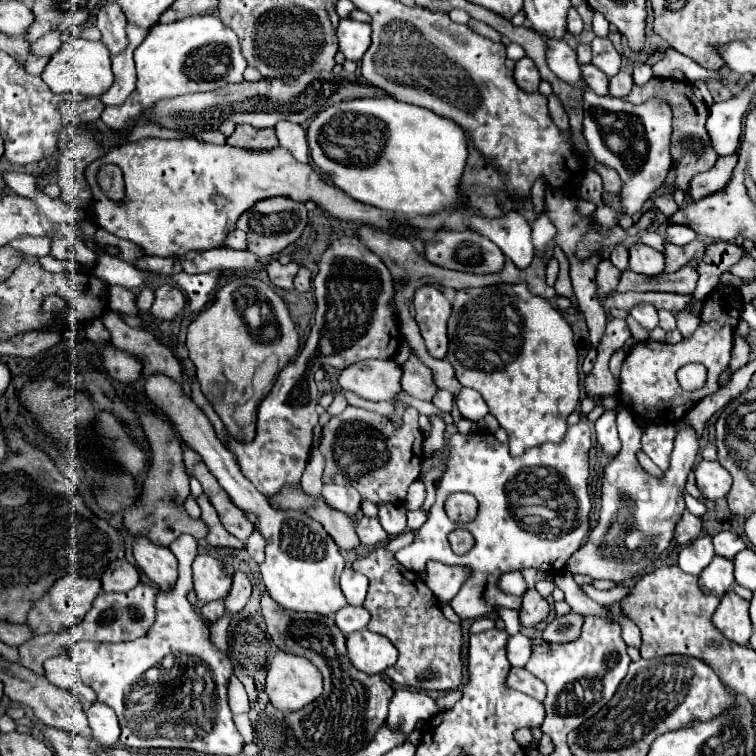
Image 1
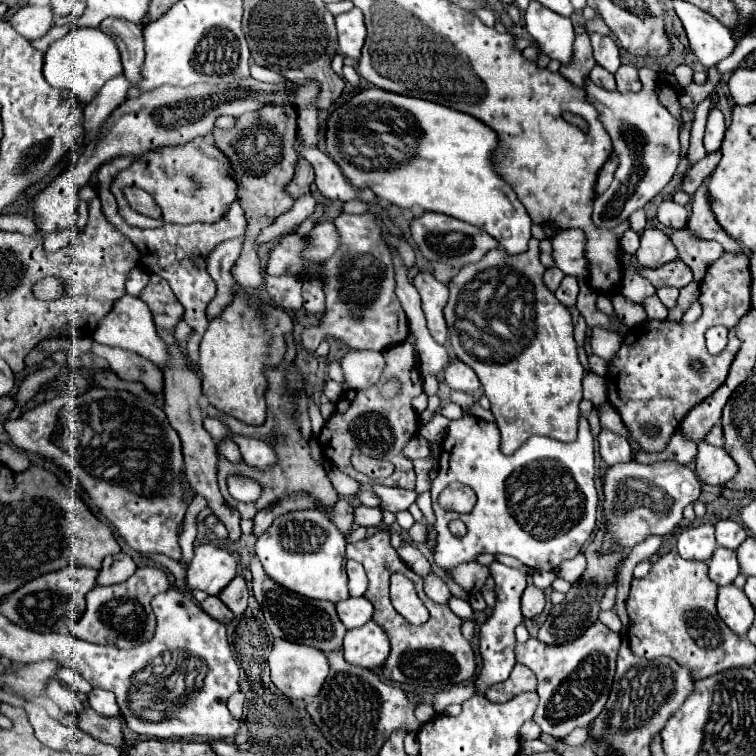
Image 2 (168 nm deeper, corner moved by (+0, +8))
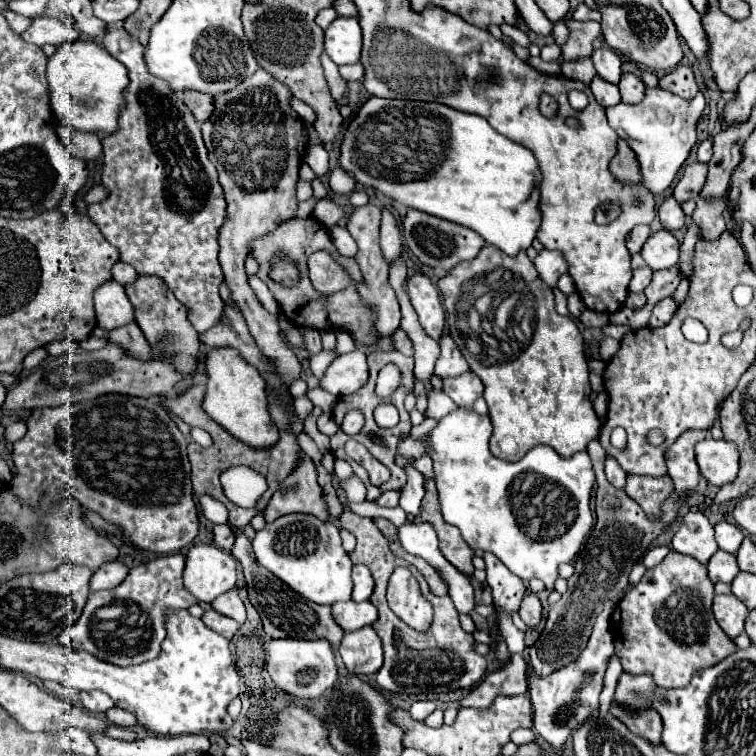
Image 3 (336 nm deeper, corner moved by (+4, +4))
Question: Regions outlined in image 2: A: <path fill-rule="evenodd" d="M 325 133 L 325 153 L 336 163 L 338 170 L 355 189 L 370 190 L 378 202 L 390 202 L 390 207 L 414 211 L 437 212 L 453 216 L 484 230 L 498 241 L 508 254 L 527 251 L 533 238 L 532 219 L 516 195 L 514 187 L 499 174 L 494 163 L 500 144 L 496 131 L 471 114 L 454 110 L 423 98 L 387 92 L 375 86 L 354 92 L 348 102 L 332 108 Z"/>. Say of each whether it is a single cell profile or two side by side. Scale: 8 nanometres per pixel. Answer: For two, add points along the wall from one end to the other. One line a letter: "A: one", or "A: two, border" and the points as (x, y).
A: one

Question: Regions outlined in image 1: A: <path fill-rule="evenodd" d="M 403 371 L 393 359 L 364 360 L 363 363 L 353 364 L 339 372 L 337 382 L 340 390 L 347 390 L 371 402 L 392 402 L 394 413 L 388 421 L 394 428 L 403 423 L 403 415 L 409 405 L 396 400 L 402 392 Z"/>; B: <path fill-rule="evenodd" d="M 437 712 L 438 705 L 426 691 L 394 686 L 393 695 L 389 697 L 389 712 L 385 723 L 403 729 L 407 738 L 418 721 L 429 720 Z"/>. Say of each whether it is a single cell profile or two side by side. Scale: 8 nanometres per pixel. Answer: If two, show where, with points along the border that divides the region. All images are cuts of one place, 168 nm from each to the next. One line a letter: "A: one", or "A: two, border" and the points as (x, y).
A: one
B: one

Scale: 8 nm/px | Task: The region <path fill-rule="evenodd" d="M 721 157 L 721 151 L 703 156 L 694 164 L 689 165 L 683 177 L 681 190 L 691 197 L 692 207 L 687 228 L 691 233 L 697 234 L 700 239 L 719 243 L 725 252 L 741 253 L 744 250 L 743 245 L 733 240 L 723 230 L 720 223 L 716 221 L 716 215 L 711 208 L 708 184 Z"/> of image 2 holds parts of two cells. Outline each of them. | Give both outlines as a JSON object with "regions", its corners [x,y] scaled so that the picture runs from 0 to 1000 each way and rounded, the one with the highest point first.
{"regions":[[[[954,200],[942,201],[930,206],[918,217],[911,218],[911,224],[909,224],[903,234],[903,241],[901,241],[901,251],[911,257],[913,261],[917,261],[917,257],[921,255],[921,250],[927,246],[930,238],[944,229],[954,208]]],[[[940,233],[930,238],[927,246],[921,250],[921,255],[914,261],[914,280],[909,295],[909,302],[914,308],[922,310],[926,316],[946,319],[951,321],[959,333],[980,335],[983,324],[970,317],[966,311],[956,304],[952,295],[947,292],[947,284],[940,275],[937,243]]]]}

